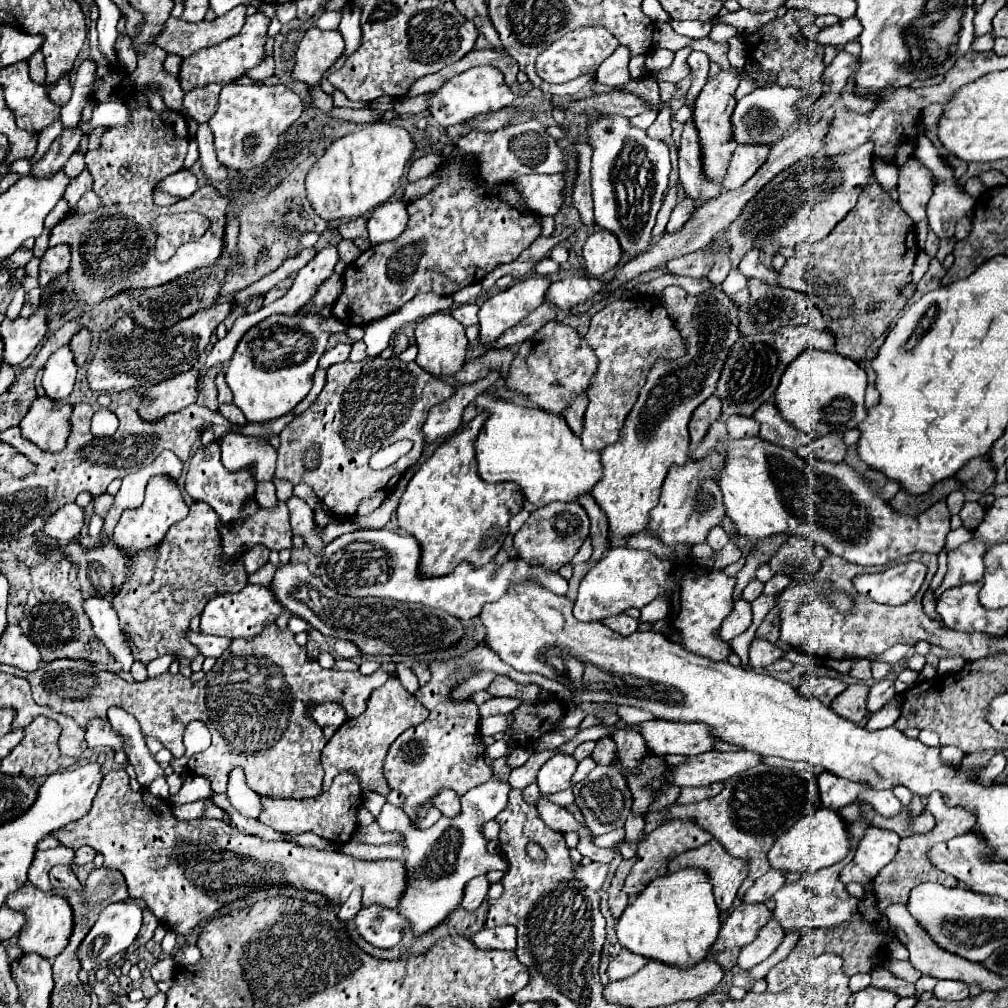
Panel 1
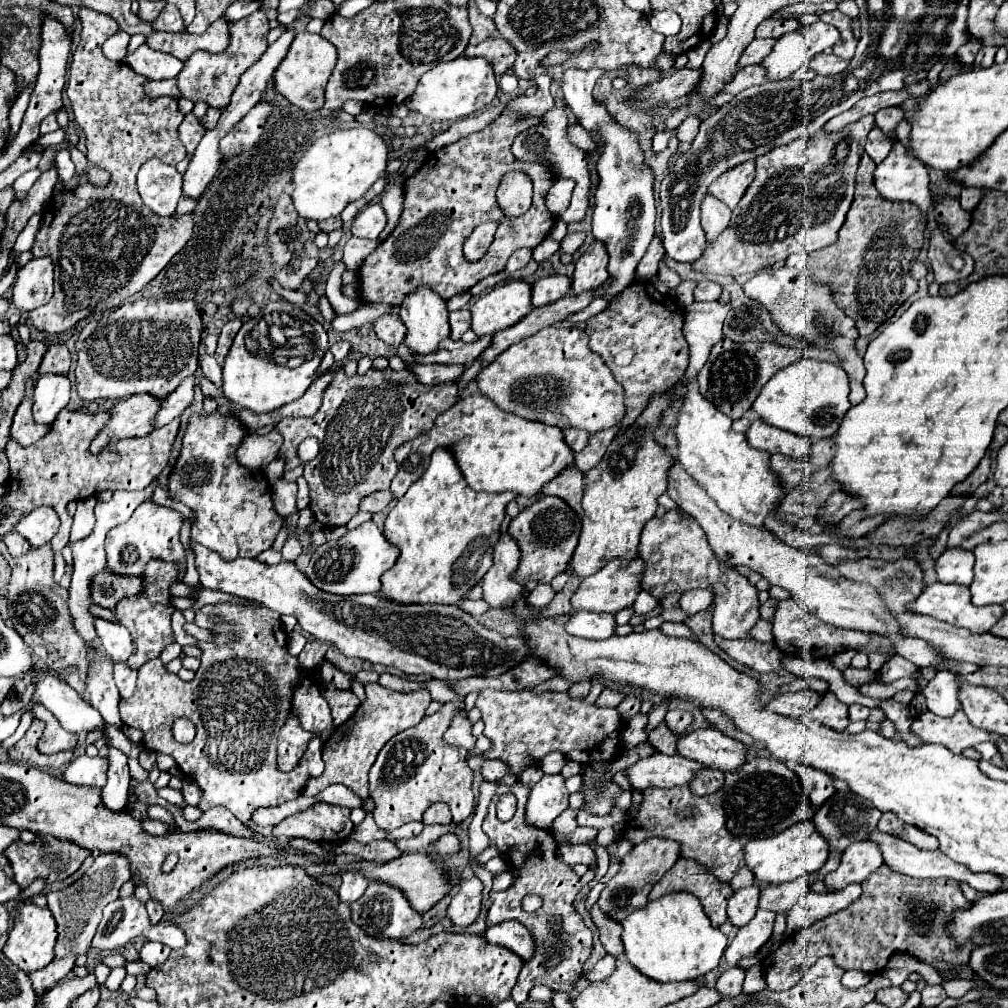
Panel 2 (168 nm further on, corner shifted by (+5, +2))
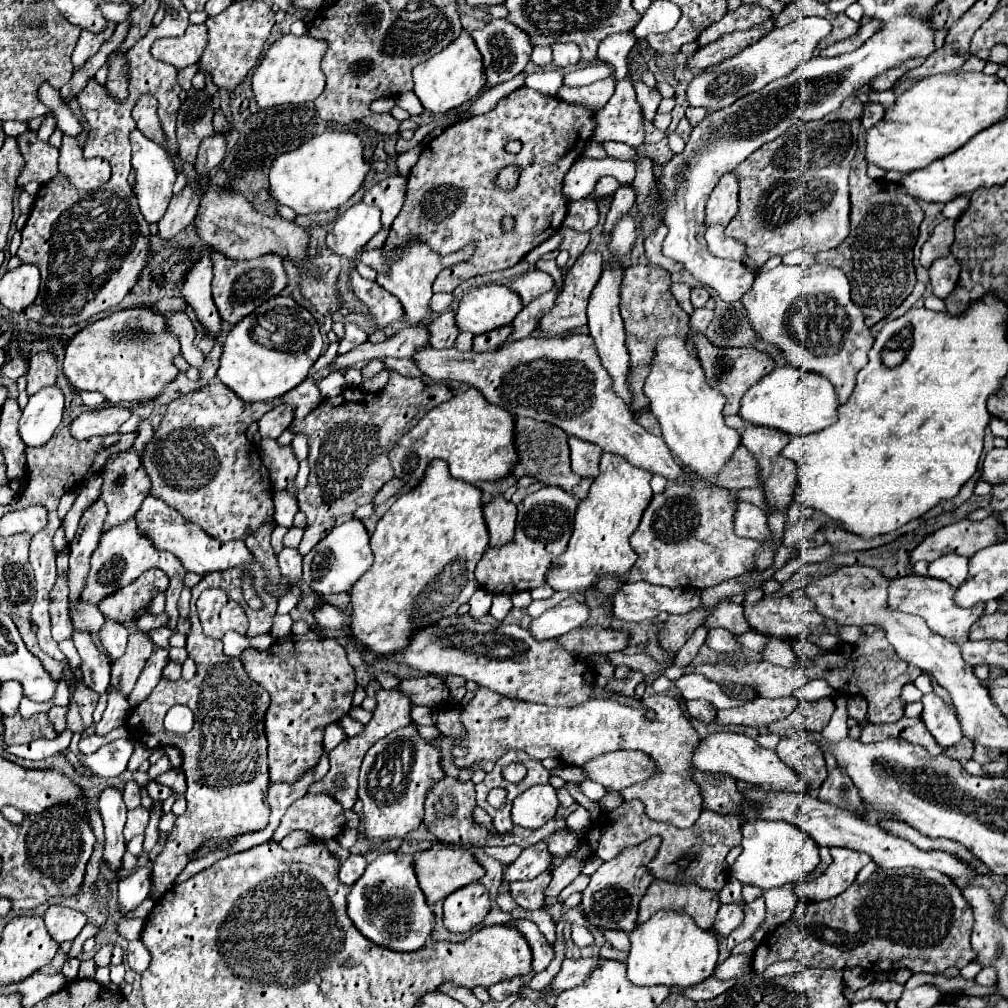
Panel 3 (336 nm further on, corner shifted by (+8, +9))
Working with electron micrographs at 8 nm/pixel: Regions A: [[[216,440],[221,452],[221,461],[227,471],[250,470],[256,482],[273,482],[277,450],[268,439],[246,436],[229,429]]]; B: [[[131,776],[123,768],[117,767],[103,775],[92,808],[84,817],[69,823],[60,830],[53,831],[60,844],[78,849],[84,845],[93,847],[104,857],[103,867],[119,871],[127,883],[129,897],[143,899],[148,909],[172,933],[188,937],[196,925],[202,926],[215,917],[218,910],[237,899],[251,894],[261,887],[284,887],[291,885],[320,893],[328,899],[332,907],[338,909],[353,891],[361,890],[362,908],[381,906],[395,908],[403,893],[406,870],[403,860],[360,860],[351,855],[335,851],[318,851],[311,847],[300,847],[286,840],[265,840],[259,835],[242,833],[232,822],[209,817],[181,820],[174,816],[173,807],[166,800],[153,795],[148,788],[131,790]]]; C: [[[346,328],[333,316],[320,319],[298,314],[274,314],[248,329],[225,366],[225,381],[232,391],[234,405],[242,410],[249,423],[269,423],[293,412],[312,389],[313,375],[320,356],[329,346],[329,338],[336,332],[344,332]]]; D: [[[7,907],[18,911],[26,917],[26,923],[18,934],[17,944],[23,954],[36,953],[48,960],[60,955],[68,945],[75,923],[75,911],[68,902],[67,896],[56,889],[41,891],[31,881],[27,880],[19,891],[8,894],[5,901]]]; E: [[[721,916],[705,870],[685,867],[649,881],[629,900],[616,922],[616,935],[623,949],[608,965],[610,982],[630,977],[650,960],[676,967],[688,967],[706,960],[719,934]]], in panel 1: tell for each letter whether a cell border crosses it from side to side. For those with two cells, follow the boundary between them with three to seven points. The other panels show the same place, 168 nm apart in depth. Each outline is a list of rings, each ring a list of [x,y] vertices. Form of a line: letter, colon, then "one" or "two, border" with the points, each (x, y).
A: one
B: one
C: one
D: one
E: two, border (623, 948), (625, 947), (633, 952), (644, 954), (651, 959)

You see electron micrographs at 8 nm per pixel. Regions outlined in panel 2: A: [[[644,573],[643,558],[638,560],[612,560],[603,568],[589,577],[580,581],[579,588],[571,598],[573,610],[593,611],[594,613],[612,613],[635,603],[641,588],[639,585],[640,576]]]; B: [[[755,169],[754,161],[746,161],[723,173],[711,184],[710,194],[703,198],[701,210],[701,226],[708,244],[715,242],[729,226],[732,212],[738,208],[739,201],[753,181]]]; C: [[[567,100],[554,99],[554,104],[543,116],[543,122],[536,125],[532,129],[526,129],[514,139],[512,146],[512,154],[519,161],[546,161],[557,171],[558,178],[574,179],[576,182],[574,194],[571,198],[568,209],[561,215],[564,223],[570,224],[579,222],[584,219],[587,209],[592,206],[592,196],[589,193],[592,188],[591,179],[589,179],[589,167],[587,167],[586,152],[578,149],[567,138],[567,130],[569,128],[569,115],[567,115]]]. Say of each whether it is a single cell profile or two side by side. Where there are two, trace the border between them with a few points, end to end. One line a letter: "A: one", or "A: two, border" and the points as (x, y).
A: one
B: two, border (709, 195), (714, 196), (732, 211)
C: one

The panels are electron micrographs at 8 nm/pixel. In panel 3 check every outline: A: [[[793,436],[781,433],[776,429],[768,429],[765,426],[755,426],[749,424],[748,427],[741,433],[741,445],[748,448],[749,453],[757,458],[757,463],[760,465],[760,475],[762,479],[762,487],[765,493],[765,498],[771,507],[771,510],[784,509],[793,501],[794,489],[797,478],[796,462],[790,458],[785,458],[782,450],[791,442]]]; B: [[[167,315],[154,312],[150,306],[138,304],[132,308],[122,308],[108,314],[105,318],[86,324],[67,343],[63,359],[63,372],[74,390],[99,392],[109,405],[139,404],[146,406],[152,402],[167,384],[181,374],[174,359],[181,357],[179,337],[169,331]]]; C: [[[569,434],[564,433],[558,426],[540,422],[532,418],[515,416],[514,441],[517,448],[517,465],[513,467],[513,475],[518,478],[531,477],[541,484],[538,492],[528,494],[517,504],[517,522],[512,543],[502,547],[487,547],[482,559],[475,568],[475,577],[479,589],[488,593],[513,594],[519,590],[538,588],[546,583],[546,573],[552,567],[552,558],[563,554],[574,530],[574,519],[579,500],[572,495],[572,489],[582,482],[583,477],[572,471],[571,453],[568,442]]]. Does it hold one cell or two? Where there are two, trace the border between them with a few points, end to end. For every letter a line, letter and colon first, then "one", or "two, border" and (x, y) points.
A: one
B: one
C: two, border (542, 485), (558, 485), (571, 495)

